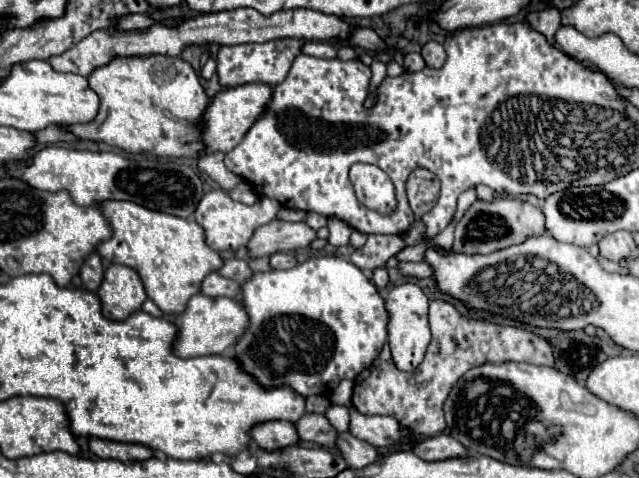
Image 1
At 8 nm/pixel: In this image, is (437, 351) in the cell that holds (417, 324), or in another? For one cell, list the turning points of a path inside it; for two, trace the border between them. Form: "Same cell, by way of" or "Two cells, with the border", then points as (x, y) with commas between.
Two cells, with the border (387, 343), (390, 345), (394, 362), (400, 370), (404, 372), (416, 370), (424, 361), (432, 339), (429, 325), (429, 301)

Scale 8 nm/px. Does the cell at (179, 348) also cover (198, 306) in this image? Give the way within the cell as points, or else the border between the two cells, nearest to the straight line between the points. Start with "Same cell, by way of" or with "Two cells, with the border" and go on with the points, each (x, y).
Same cell, by way of (189, 314)

